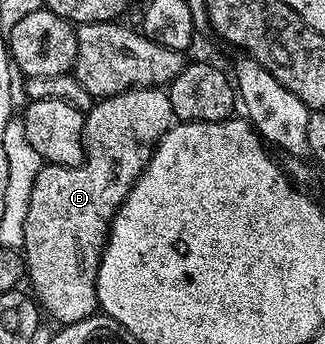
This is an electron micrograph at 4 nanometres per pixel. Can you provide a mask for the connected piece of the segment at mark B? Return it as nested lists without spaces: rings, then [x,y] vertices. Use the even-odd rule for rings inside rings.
[[[162,87],[157,88],[129,88],[126,92],[118,92],[116,96],[105,96],[96,99],[91,105],[90,112],[86,113],[86,120],[83,128],[83,142],[86,147],[86,156],[79,166],[61,166],[44,163],[43,168],[37,174],[37,182],[33,182],[33,194],[29,194],[29,214],[25,214],[25,238],[23,239],[22,255],[25,257],[25,272],[30,278],[30,287],[37,297],[38,303],[44,309],[51,311],[52,316],[60,320],[60,325],[76,324],[85,318],[96,315],[99,308],[97,298],[97,274],[99,264],[103,260],[103,247],[107,245],[107,234],[111,227],[111,219],[117,214],[117,210],[126,202],[128,194],[133,190],[133,186],[143,176],[143,171],[147,169],[147,164],[151,156],[155,153],[155,145],[159,143],[162,136],[176,123],[173,114],[173,106],[169,102],[166,91]]]

